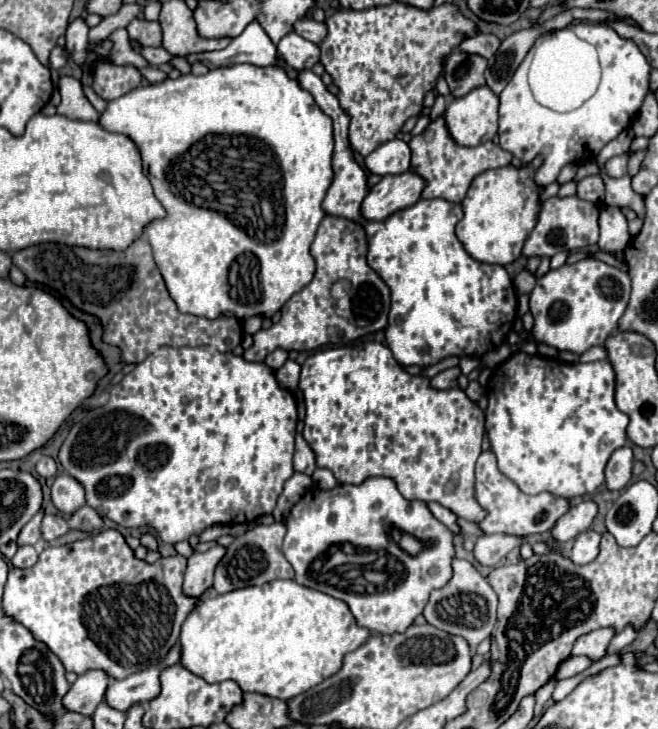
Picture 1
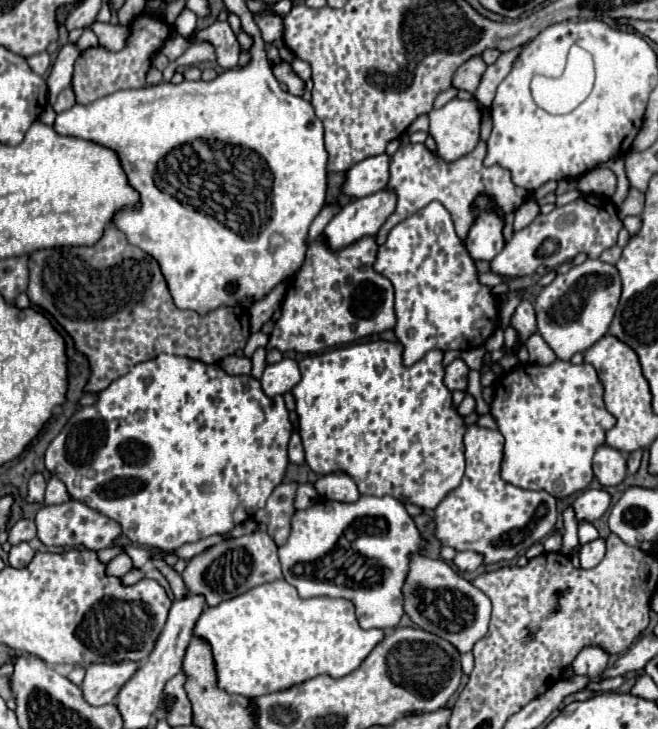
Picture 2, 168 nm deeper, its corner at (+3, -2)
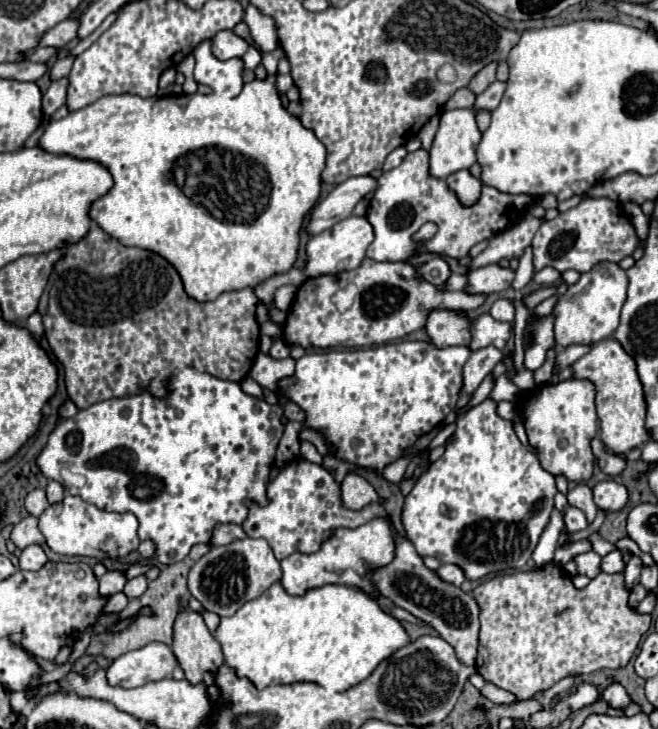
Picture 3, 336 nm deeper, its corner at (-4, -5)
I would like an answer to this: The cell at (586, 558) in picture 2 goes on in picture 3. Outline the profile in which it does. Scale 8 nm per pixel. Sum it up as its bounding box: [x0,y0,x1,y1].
[601,550,627,574]

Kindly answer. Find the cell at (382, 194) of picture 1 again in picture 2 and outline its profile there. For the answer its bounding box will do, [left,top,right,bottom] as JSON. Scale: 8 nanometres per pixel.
[324,189,396,251]

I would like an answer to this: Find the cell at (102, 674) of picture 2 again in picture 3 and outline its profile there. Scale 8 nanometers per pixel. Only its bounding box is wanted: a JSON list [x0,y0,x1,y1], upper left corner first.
[107,642,177,686]

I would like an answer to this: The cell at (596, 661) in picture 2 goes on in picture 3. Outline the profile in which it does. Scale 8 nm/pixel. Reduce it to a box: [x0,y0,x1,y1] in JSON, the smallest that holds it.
[603,684,631,710]

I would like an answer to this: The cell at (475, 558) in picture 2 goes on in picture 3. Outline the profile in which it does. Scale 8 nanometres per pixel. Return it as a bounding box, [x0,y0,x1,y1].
[435,564,465,586]

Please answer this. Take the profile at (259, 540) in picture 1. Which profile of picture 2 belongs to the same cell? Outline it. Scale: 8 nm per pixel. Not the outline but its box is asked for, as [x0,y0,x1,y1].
[184,531,282,605]

